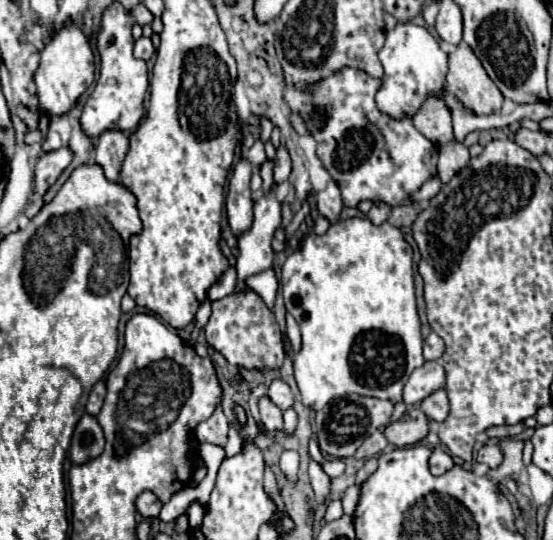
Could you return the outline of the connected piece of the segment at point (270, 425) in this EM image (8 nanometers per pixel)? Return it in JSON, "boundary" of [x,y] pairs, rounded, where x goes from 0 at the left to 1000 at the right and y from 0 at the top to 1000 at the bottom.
{"boundary":[[[474,733],[470,744],[470,770],[474,770],[474,785],[481,796],[488,800],[499,800],[499,796],[510,796],[510,763],[499,748],[492,748],[492,741],[485,733]]]}

